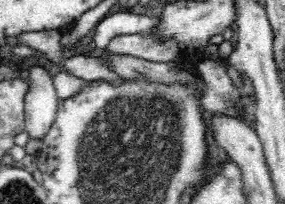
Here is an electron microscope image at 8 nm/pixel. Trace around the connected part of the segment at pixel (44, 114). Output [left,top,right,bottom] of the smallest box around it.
[25,67,60,140]

